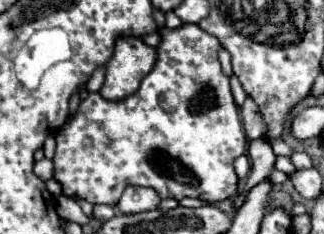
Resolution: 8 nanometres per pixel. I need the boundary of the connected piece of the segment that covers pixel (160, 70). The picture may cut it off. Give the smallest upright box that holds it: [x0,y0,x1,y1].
[53,23,247,207]

